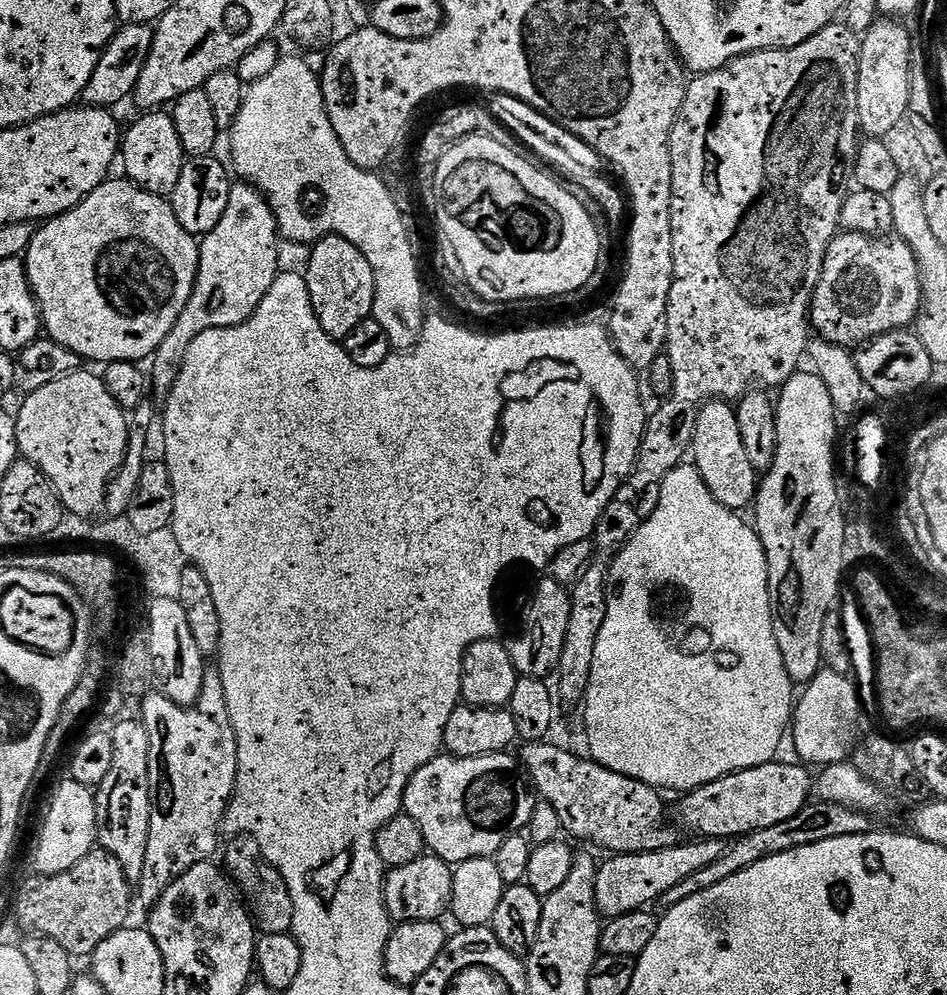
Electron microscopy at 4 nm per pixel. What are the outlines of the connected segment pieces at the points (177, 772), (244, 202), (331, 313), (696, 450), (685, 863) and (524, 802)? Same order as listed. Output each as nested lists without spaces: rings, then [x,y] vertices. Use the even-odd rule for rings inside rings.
[[[216,670],[205,671],[200,698],[191,707],[175,704],[158,691],[149,691],[143,699],[142,723],[150,738],[156,785],[138,900],[151,906],[186,870],[211,861],[216,847],[221,847],[220,828],[222,832],[232,791],[236,789],[238,746],[226,710],[222,678]]]
[[[247,182],[233,183],[230,202],[226,202],[226,214],[222,214],[222,222],[218,222],[218,226],[214,226],[214,230],[210,230],[207,236],[200,240],[200,265],[196,285],[190,294],[190,302],[186,302],[186,310],[182,310],[182,314],[178,314],[178,322],[174,322],[174,330],[170,330],[166,338],[162,338],[162,346],[158,346],[155,356],[151,357],[150,388],[153,393],[156,391],[160,398],[164,398],[172,391],[174,382],[182,370],[186,350],[190,342],[198,338],[198,334],[215,328],[244,324],[252,317],[254,310],[258,310],[262,298],[266,298],[270,286],[274,286],[277,276],[282,271],[280,248],[276,245],[276,240],[278,241],[276,215],[273,214],[268,199]]]
[[[323,236],[311,245],[309,252],[312,253],[308,256],[306,279],[316,317],[328,336],[342,342],[352,333],[354,326],[372,315],[376,272],[363,254],[341,236]]]
[[[708,402],[697,411],[696,430],[692,433],[691,455],[696,455],[694,467],[700,471],[710,494],[722,506],[744,510],[753,503],[758,491],[758,470],[742,446],[742,430],[738,430],[735,407],[728,402]]]
[[[700,838],[697,844],[677,842],[673,848],[663,848],[653,852],[634,852],[616,854],[605,864],[599,865],[596,873],[596,906],[604,918],[625,915],[627,912],[638,912],[647,909],[648,904],[656,904],[666,890],[678,886],[690,874],[698,874],[698,870],[706,870],[710,862],[718,862],[726,851],[726,844],[720,838]]]
[[[508,752],[474,758],[441,754],[412,775],[404,791],[403,811],[416,823],[418,830],[422,830],[427,851],[455,866],[474,858],[495,857],[511,836],[529,827],[537,801],[517,757],[515,760]]]

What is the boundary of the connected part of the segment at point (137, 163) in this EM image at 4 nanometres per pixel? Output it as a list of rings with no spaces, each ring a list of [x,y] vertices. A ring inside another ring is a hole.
[[[152,110],[141,116],[144,117],[134,121],[122,136],[123,175],[142,190],[150,190],[165,198],[171,197],[173,190],[178,186],[178,178],[186,161],[178,130],[167,111]]]

